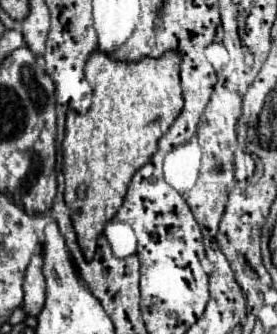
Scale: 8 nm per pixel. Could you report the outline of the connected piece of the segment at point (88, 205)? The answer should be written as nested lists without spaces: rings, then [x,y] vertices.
[[[94,50],[86,62],[86,80],[94,88],[94,102],[86,114],[74,110],[66,118],[66,138],[62,142],[64,152],[64,180],[66,180],[66,204],[70,208],[72,224],[78,234],[78,244],[84,252],[84,258],[90,260],[96,252],[96,240],[102,234],[104,226],[116,216],[122,200],[126,196],[132,176],[150,160],[158,148],[160,136],[172,126],[172,122],[182,112],[182,86],[180,86],[180,52],[170,50],[160,58],[140,58],[138,62],[114,60],[102,50]]]

